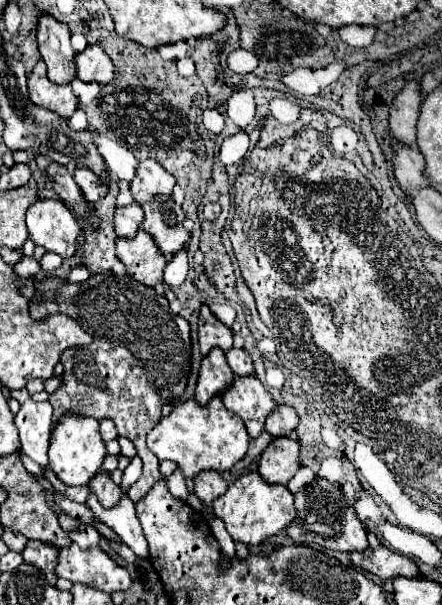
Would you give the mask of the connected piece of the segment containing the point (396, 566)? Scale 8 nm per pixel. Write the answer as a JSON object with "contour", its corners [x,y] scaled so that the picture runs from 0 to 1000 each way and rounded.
{"contour":[[[857,902],[848,909],[830,906],[826,912],[799,912],[794,929],[817,942],[857,952],[862,959],[880,959],[898,952],[916,952],[916,955],[948,952],[948,939],[930,922],[907,919],[871,902]]]}

